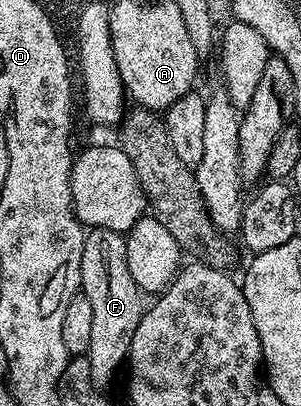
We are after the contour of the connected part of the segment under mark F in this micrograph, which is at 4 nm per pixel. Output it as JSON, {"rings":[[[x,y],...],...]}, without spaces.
{"rings":[[[92,228],[84,235],[81,250],[81,294],[89,298],[89,306],[93,306],[93,331],[89,334],[89,346],[85,353],[91,363],[91,380],[96,388],[106,389],[106,384],[119,372],[119,367],[128,363],[131,355],[133,334],[141,322],[145,311],[144,293],[133,280],[126,261],[126,239],[118,232],[109,232],[105,228]]]}

